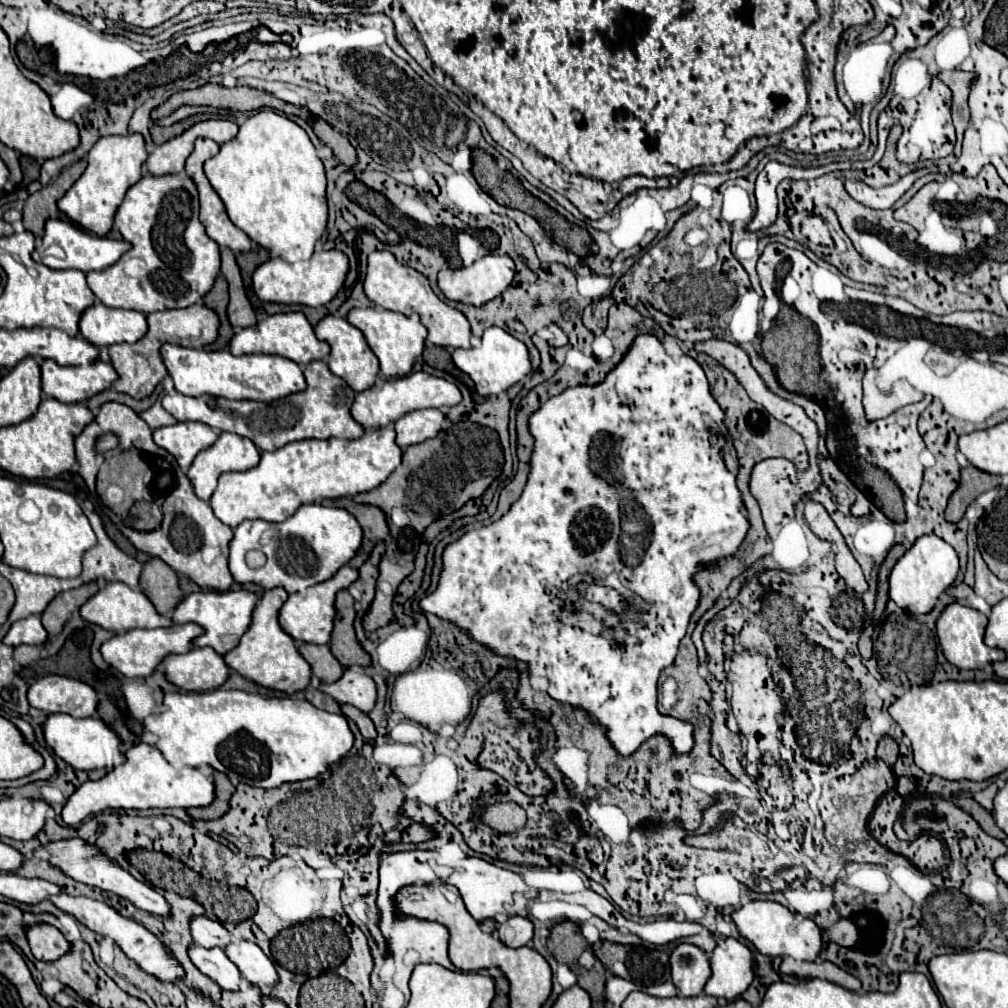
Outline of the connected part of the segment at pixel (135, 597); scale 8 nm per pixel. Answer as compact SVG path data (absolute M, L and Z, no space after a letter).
M110 581L106 583L96 595L92 595L92 599L88 599L88 603L82 605L80 609L80 615L90 621L90 623L96 623L108 631L114 631L114 633L126 633L130 629L144 629L144 627L170 627L172 625L172 619L166 617L166 615L160 615L156 611L156 607L152 605L152 601L142 593L142 591L134 591L130 589L126 583L120 583L120 581Z

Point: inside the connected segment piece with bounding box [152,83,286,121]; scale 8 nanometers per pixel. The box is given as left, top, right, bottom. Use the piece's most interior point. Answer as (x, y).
(238, 98)

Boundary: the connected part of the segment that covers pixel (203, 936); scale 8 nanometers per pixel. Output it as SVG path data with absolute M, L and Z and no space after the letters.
M204 915L190 919L190 935L194 943L202 947L224 947L224 943L230 943L230 933L222 927L222 923Z

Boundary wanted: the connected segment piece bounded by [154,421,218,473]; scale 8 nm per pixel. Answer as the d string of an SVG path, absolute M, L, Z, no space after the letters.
M176 423L170 427L160 427L154 431L154 443L172 453L180 465L180 469L186 473L192 465L194 457L202 451L214 445L218 439L218 433L208 427L206 423Z

